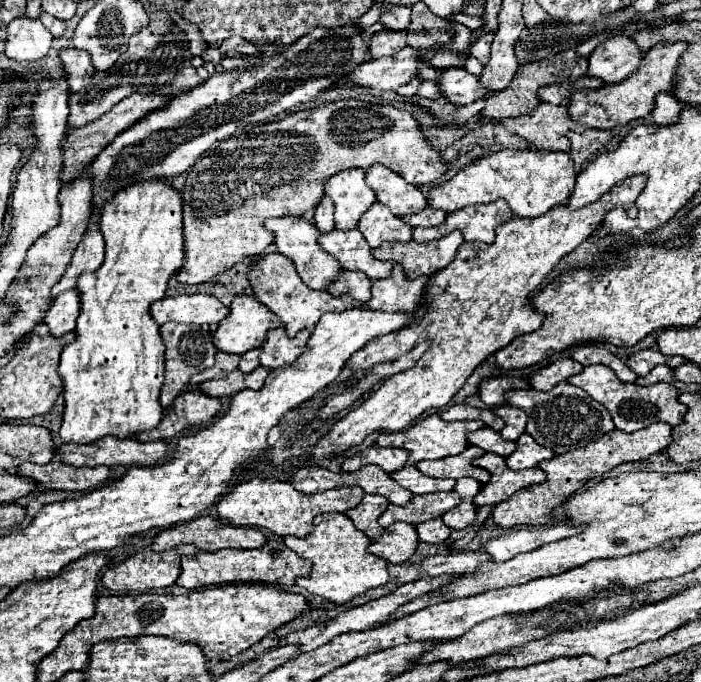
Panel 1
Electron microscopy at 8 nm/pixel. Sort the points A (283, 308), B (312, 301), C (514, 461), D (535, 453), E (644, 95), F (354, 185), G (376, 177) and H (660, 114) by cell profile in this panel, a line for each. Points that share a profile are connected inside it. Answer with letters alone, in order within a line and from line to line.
A B
C D
E
F
G
H

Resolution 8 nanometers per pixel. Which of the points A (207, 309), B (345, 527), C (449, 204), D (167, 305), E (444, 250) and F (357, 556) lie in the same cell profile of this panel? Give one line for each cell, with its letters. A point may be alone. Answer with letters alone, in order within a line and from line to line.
A D
B F
C
E

